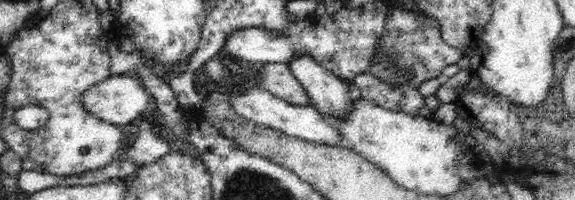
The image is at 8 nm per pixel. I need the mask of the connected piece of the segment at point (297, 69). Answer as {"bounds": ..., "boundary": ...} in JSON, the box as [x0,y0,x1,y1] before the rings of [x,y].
{"bounds":[286,55,357,119],"boundary":[[[307,55],[294,57],[286,64],[322,116],[340,119],[353,109],[357,95],[349,81],[336,77]]]}

